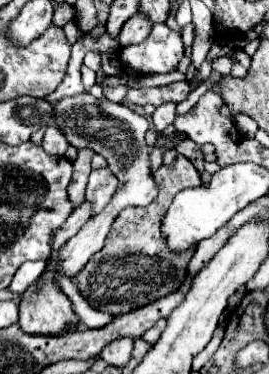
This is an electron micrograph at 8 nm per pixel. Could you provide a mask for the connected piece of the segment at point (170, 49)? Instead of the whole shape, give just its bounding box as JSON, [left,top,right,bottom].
[119,24,183,74]

